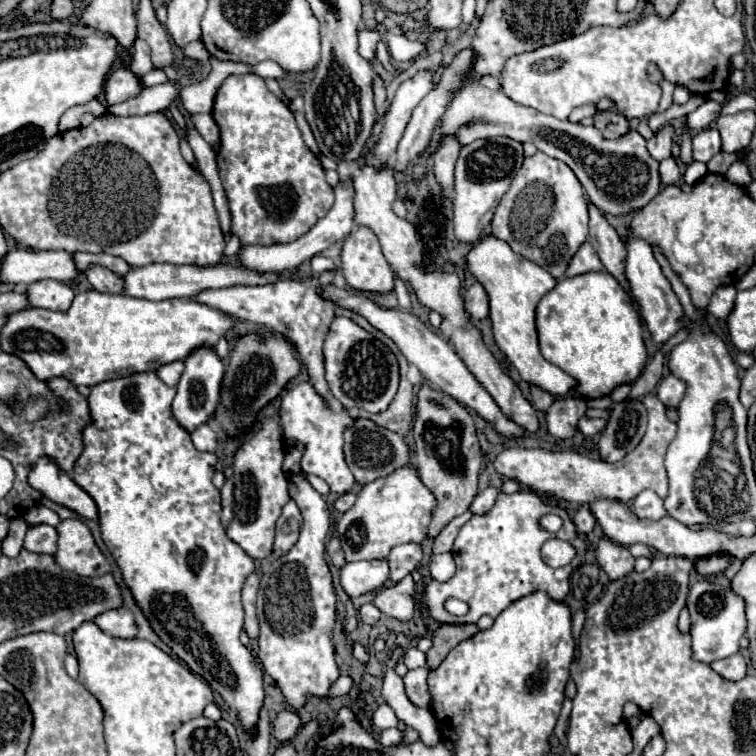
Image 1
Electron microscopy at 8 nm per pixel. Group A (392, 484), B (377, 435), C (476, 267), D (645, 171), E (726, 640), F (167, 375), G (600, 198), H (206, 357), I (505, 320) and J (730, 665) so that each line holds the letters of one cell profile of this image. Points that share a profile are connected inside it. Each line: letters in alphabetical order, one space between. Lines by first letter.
A
B
C I
D G
E
F
H
J

